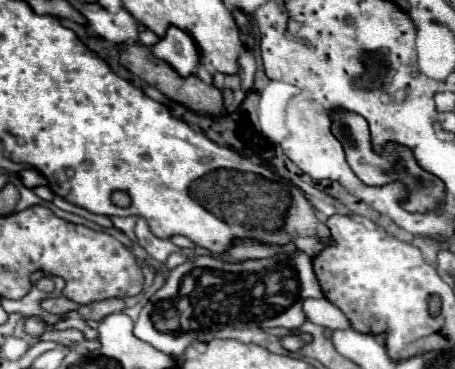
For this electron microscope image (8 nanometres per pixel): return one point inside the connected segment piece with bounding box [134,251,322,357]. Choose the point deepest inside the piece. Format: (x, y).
(209, 295)

